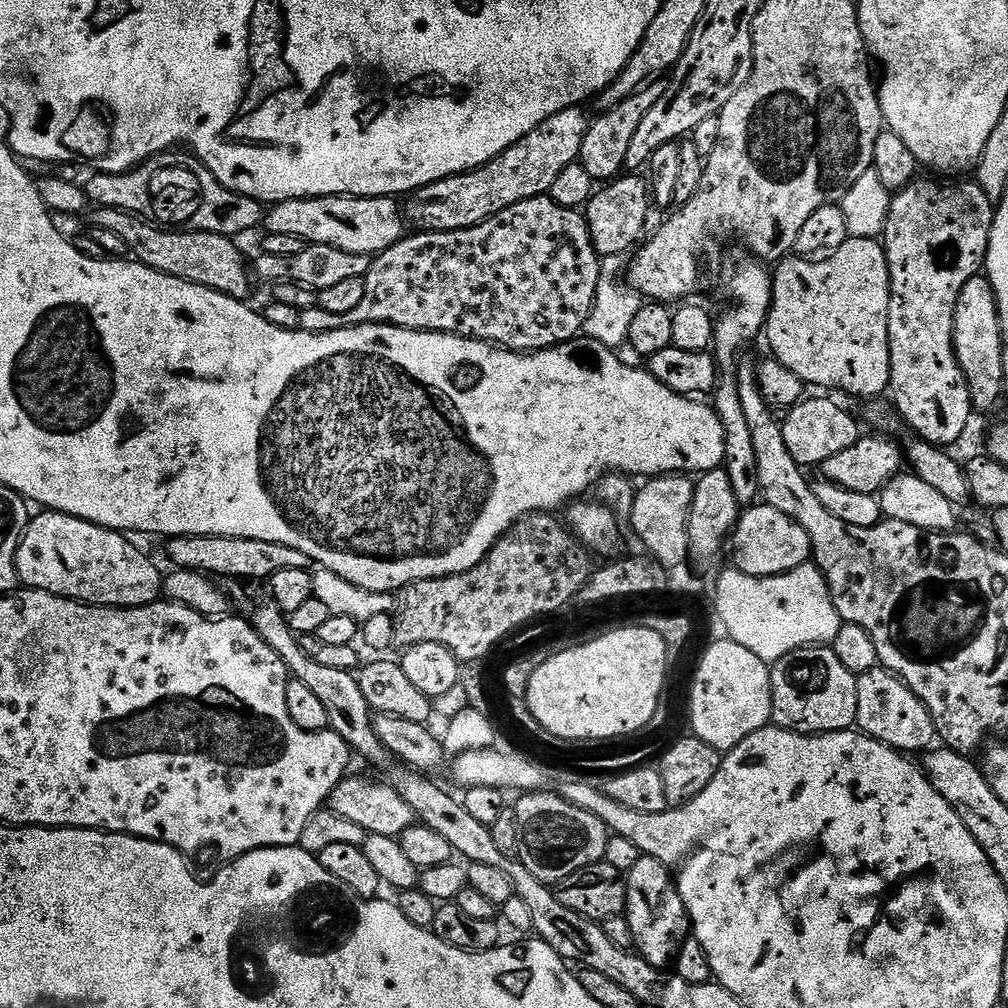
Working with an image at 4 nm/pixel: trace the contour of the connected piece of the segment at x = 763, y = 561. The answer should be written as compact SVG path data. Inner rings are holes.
M763 502L749 507L741 515L730 537L731 563L732 560L736 563L733 564L735 571L748 576L781 576L812 559L812 543L806 530L782 510L774 510Z

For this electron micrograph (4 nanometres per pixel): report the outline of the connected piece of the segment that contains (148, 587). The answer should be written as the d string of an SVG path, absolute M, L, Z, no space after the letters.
M44 510L41 516L33 515L29 519L24 537L20 540L20 549L16 552L16 573L20 575L20 584L25 589L37 592L49 592L55 596L67 596L69 600L78 600L81 604L94 604L102 608L141 608L147 604L157 603L162 596L162 572L156 569L156 564L140 548L131 544L129 537L119 530L100 528L96 524L86 522L77 516L67 516L65 512Z

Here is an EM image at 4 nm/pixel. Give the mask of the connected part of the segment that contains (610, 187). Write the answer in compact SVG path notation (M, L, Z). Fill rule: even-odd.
M624 174L605 183L601 187L604 188L601 192L600 189L593 191L592 199L586 205L588 234L592 239L594 250L601 258L623 257L631 253L645 235L644 227L648 224L648 208L650 209L650 184L643 175L641 176L640 174Z

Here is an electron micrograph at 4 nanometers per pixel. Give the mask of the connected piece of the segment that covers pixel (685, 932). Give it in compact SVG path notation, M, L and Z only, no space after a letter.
M642 854L627 869L625 884L627 902L624 915L630 926L631 943L635 951L655 968L667 967L691 933L691 920L671 871L652 856Z

